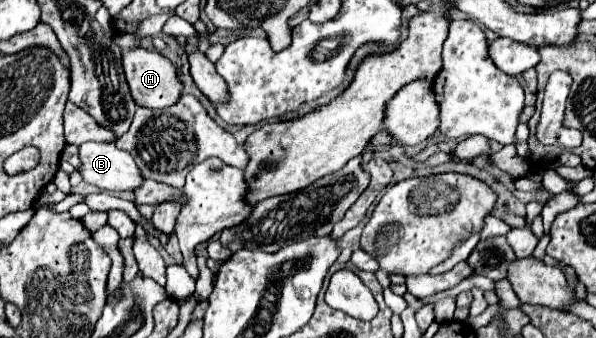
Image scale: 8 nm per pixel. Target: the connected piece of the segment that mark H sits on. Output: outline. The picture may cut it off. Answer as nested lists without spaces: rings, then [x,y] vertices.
[[[142,47],[128,49],[122,53],[122,65],[124,65],[124,75],[126,75],[126,81],[130,85],[136,105],[164,109],[178,101],[182,93],[182,83],[176,79],[176,67],[158,51],[148,51]]]

